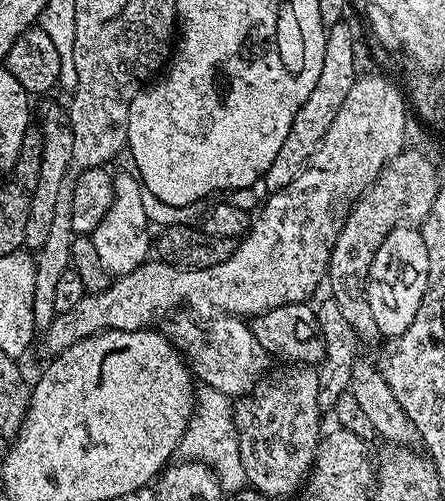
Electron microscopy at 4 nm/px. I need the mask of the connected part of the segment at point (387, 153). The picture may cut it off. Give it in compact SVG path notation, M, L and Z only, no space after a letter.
M359 75L352 90L348 90L348 98L344 98L344 106L338 112L338 117L310 157L309 165L288 186L265 197L264 203L257 209L258 217L255 220L253 217L248 231L237 241L235 250L228 259L216 266L204 268L180 268L161 258L147 259L145 264L141 264L127 276L111 279L110 285L102 292L92 292L80 298L80 302L76 302L72 310L57 313L44 332L47 350L50 354L60 353L68 350L68 346L76 346L76 342L84 338L107 330L135 332L141 328L149 329L157 325L154 323L161 316L169 317L174 314L169 312L174 312L177 308L190 307L192 311L199 312L194 313L199 317L225 314L253 318L285 304L309 301L309 296L321 286L322 280L324 284L330 271L330 256L344 221L342 203L350 206L359 197L365 196L382 168L407 147L406 112L408 114L408 100L397 83L394 85L382 76Z

